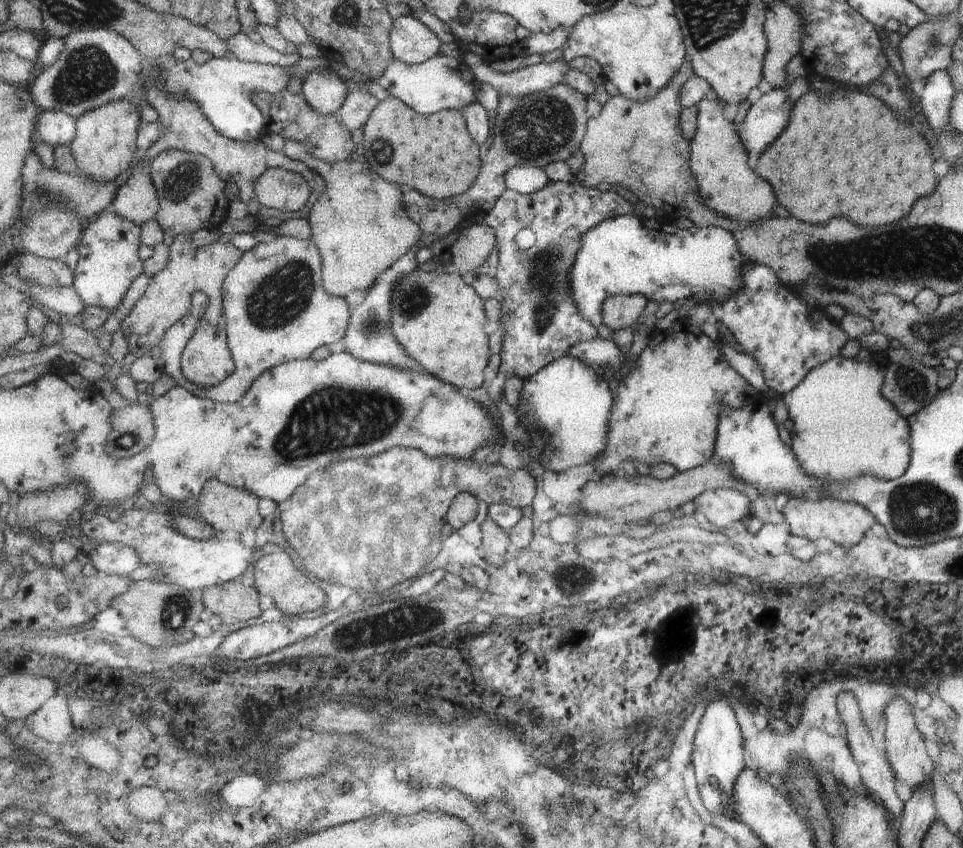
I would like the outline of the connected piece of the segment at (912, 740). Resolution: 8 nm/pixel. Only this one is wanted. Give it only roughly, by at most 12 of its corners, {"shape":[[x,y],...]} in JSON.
{"shape":[[885,704],[884,752],[892,775],[913,791],[933,763],[911,706]]}

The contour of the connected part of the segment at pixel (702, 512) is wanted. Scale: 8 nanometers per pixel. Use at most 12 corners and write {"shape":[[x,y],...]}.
{"shape":[[731,488],[691,502],[698,517],[725,532],[744,521],[750,501]]}

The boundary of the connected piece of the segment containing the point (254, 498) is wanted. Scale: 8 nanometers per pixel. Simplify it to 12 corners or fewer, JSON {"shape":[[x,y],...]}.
{"shape":[[208,480],[198,512],[217,532],[259,528],[260,496]]}

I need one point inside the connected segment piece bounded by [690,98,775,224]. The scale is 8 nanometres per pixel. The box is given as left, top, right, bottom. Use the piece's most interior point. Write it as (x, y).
(718, 161)

